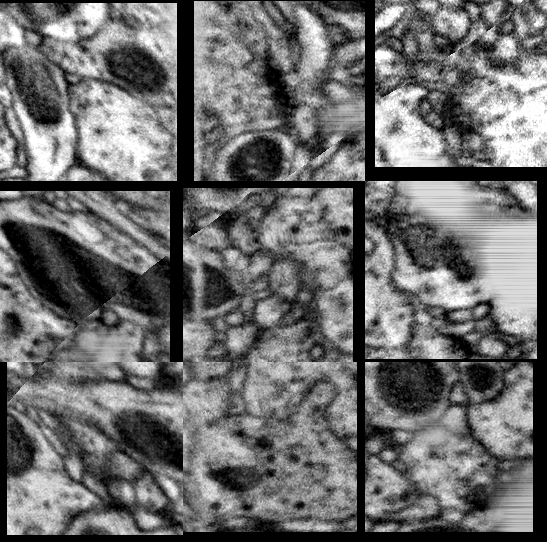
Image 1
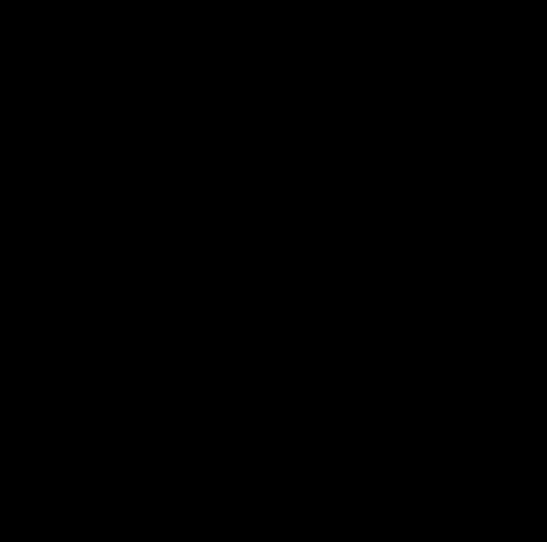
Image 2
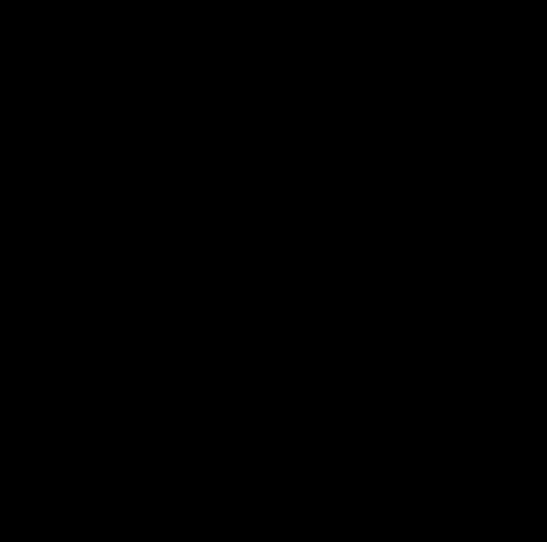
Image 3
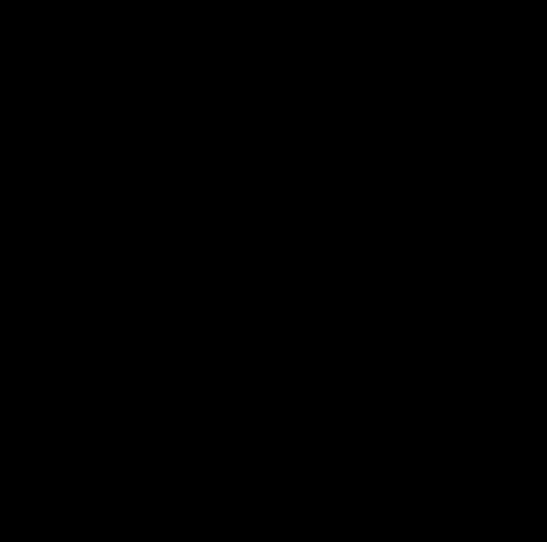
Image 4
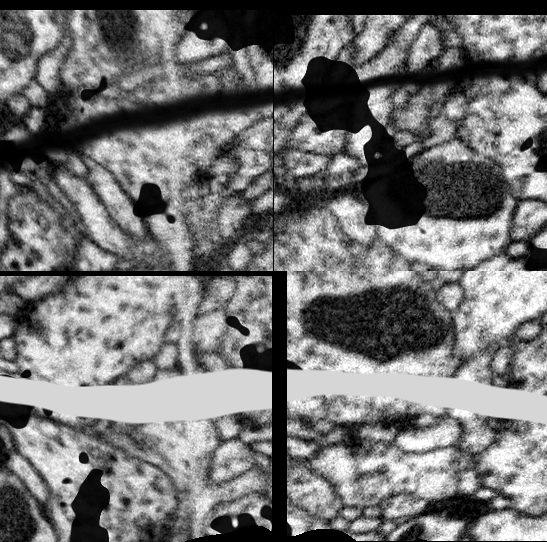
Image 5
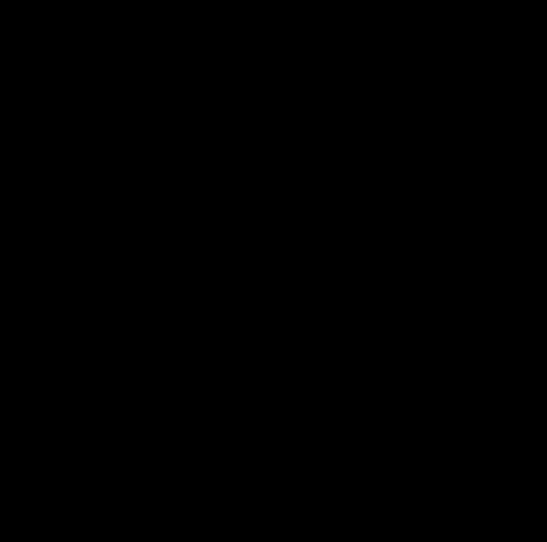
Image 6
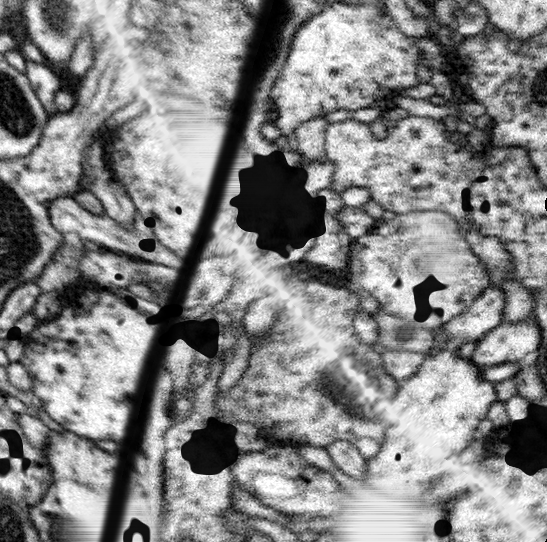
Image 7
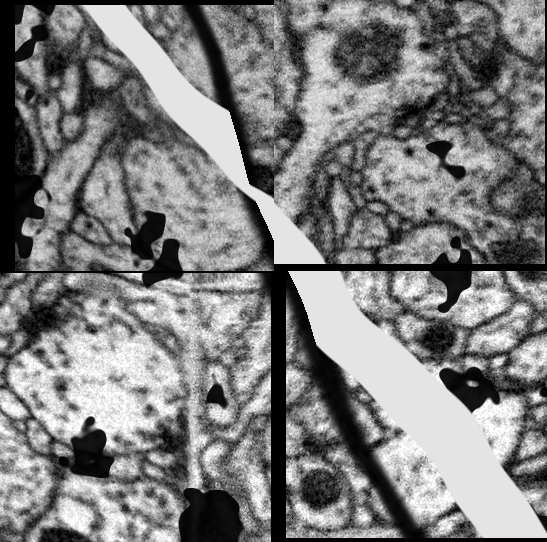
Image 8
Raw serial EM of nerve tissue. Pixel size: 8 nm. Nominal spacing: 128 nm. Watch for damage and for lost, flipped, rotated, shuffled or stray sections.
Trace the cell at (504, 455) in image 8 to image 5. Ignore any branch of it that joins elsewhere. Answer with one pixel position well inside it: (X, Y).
(516, 282)

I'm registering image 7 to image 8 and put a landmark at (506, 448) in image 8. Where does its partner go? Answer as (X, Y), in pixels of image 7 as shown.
(462, 442)

